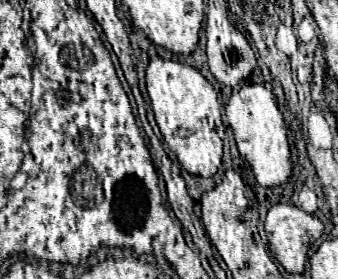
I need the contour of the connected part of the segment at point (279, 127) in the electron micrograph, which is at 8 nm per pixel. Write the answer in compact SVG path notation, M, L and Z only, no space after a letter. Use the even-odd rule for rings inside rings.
M254 83L242 85L232 93L230 101L226 103L226 117L234 131L240 157L244 157L250 163L258 185L276 187L286 183L286 179L292 175L290 145L286 139L284 117L278 109L278 103L272 91L266 89L264 85L254 85ZM252 93L256 93L256 99L252 99Z

